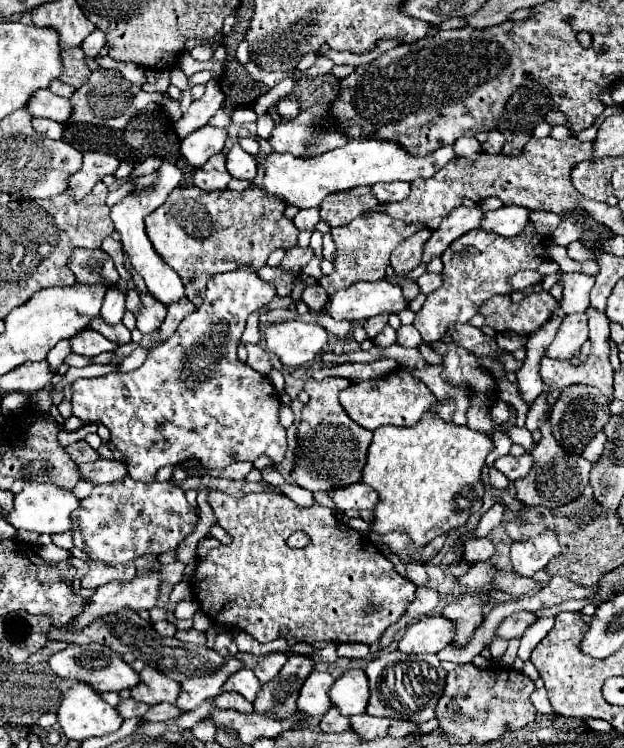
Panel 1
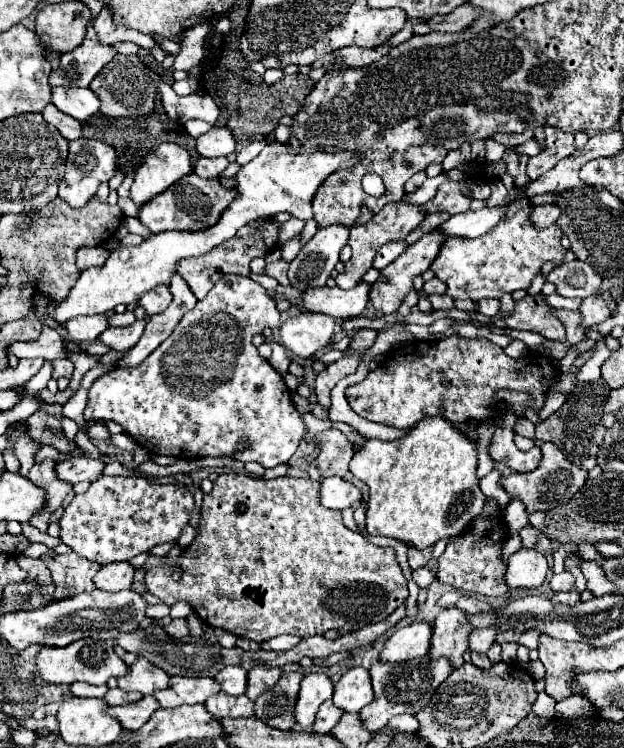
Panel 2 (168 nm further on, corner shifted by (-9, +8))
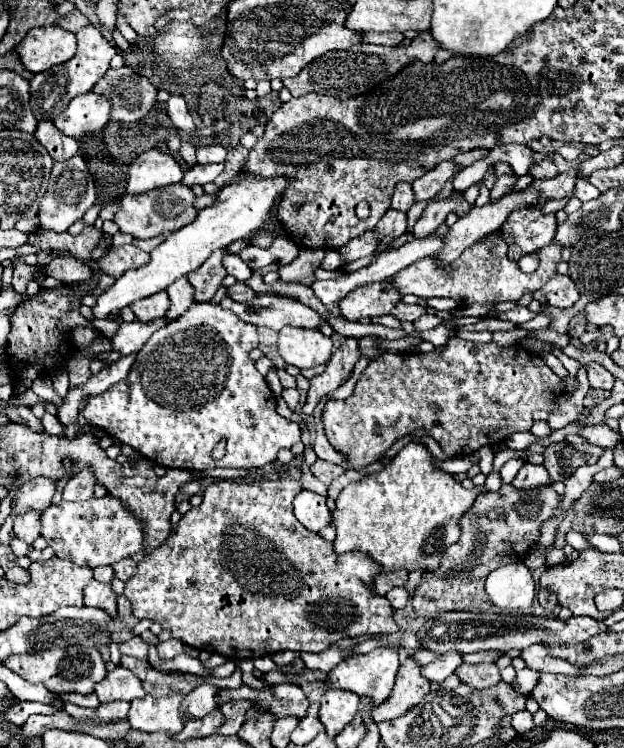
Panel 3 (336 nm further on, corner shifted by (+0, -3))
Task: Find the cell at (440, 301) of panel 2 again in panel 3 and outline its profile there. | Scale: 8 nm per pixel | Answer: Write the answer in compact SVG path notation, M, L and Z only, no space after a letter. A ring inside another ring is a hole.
M398 303L396 307L394 307L394 311L392 311L392 317L396 317L398 321L416 321L420 315L424 315L426 313L426 309L424 307L420 307L420 305L406 305L406 303Z

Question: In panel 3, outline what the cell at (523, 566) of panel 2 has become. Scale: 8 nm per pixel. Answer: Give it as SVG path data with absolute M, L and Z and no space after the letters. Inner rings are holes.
M512 563L498 567L488 575L486 593L498 609L522 615L530 609L536 597L536 587L530 569L524 563Z

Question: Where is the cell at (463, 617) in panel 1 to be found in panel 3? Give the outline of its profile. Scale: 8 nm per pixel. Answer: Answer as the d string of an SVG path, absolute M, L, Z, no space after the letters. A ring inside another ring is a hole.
M408 657L398 671L392 695L382 705L374 707L372 711L374 723L402 717L406 711L418 705L428 691L430 691L430 681L420 675L420 665L412 657Z

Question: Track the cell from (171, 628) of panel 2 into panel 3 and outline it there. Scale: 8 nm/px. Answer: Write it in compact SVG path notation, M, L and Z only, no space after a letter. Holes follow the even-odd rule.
M132 637L126 643L120 643L120 655L132 655L138 659L146 659L148 657L148 645L140 639L140 637Z

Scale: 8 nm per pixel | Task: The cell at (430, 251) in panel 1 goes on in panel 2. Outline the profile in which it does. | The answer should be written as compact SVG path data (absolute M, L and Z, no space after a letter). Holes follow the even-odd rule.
M439 228L431 230L427 236L423 236L421 240L417 240L415 244L407 246L407 250L397 258L393 260L387 268L381 270L381 276L379 280L373 284L373 290L371 290L371 304L375 306L377 312L383 312L383 314L393 314L399 304L403 302L405 294L411 292L413 288L413 278L423 274L429 266L431 266L431 260L435 260L435 256L439 254L439 248L443 246L443 236L439 236Z

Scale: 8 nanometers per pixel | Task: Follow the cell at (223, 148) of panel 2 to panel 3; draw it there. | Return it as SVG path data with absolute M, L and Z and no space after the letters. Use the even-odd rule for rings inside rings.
M206 145L196 149L198 163L222 163L226 159L226 149L222 145Z

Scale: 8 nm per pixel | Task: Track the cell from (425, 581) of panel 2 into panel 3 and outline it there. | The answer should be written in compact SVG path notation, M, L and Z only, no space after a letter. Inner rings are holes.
M394 587L392 591L386 593L386 599L390 599L390 605L392 605L394 609L402 609L402 607L408 603L410 595L408 595L408 591L406 591L404 587Z

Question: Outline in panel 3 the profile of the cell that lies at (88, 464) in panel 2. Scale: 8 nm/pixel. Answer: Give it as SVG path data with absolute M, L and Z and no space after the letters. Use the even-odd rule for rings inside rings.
M44 477L30 479L24 487L20 487L12 497L12 513L10 515L22 515L26 511L42 511L52 503L56 483Z

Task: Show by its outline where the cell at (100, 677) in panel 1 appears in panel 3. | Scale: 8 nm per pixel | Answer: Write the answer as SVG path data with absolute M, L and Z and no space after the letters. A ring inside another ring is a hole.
M70 645L70 647L50 647L46 651L38 651L34 655L10 655L4 667L18 673L28 683L42 683L52 693L64 695L64 693L94 693L94 685L106 677L106 667L100 657L100 651L96 647L82 647L82 645Z

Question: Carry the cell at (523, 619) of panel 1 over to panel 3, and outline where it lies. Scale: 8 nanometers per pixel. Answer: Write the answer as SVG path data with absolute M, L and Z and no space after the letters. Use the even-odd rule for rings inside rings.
M448 651L448 653L442 653L434 663L420 667L420 673L422 673L422 677L428 679L430 683L440 683L440 681L444 681L448 675L452 675L458 665L462 665L462 653Z

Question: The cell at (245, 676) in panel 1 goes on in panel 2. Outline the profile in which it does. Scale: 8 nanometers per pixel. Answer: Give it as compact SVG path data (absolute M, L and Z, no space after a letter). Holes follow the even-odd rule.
M227 666L227 668L223 668L215 676L215 680L219 680L221 690L231 694L231 696L245 694L245 690L247 690L247 670L241 668L241 666Z

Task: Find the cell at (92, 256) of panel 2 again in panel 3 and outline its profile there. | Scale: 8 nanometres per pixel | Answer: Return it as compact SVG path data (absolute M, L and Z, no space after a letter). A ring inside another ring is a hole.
M54 257L48 265L42 267L44 275L54 277L62 283L80 283L90 279L92 269L88 265L84 265L78 259L62 259L62 257Z

